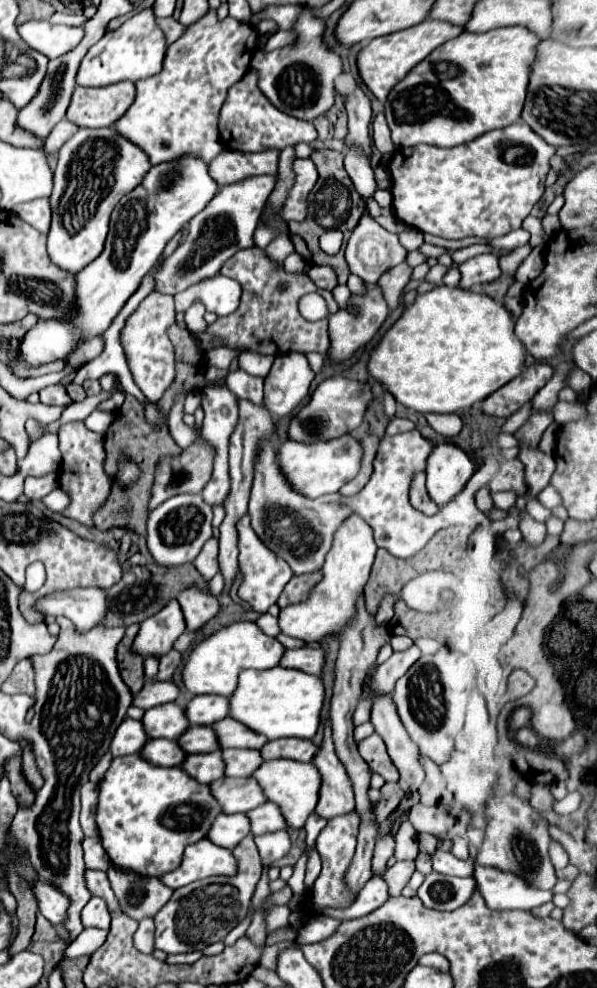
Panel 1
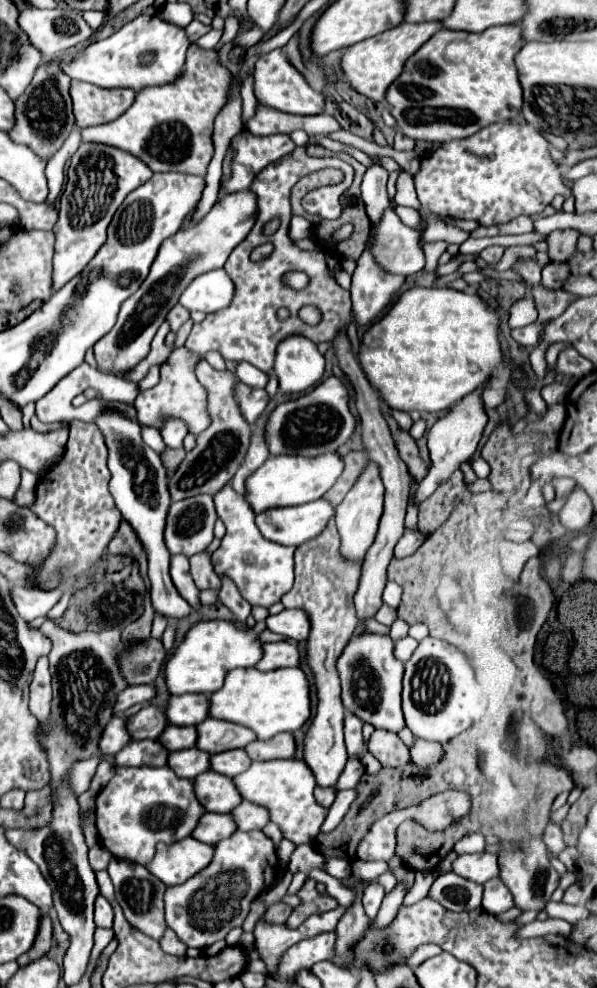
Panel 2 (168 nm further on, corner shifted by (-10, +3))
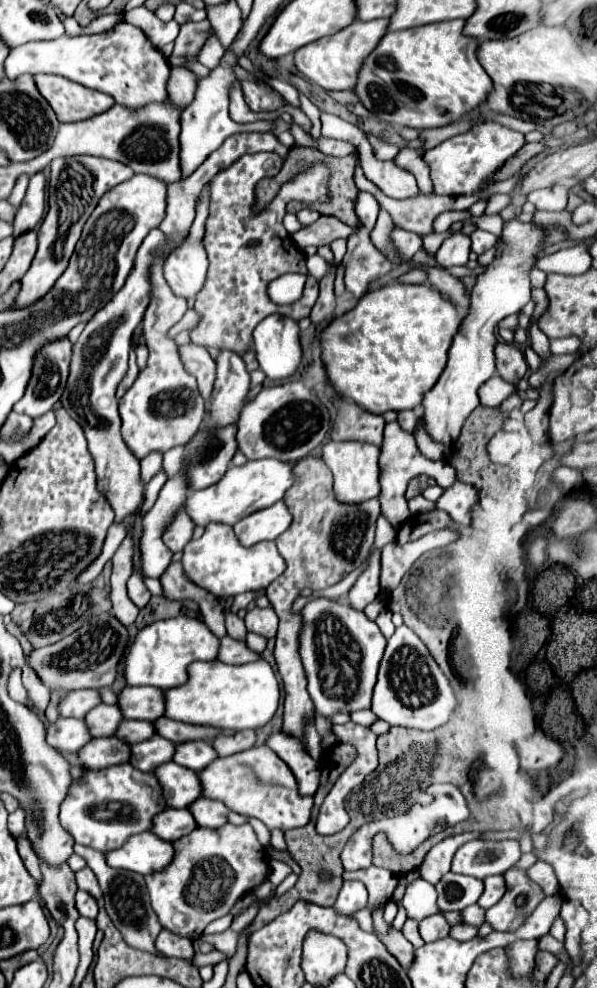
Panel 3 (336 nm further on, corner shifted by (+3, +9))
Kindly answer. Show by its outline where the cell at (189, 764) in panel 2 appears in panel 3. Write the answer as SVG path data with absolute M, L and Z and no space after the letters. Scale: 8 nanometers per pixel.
M154 736L150 742L138 742L130 746L130 764L142 772L152 772L156 766L170 762L174 754L174 742Z

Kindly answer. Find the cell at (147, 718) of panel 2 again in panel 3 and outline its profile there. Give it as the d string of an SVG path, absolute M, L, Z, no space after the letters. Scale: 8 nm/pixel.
M98 704L90 714L84 716L86 726L90 726L90 736L100 738L100 736L114 736L116 726L122 722L122 712L116 706L108 704Z

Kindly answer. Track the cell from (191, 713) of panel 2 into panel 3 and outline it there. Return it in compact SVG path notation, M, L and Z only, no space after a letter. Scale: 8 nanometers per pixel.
M126 686L118 694L118 708L126 714L126 720L148 720L154 722L164 714L162 690L154 686Z

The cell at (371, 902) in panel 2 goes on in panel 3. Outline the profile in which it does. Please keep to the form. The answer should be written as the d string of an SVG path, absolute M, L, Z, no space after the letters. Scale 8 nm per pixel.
M344 880L332 908L336 910L336 914L352 916L354 912L362 910L366 906L366 902L368 902L366 886L362 882L358 882L358 880Z

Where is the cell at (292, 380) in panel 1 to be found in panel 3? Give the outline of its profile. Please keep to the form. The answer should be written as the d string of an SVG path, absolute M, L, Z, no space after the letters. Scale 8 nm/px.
M266 316L254 328L254 350L264 374L272 380L288 378L300 366L298 324L288 316Z

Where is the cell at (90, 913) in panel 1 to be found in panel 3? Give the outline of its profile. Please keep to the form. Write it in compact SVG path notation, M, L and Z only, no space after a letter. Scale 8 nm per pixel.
M78 890L76 892L76 908L78 908L78 912L80 912L80 916L86 916L86 918L96 918L96 914L98 914L98 904L96 904L96 900L88 894L88 892L84 892L84 890Z

